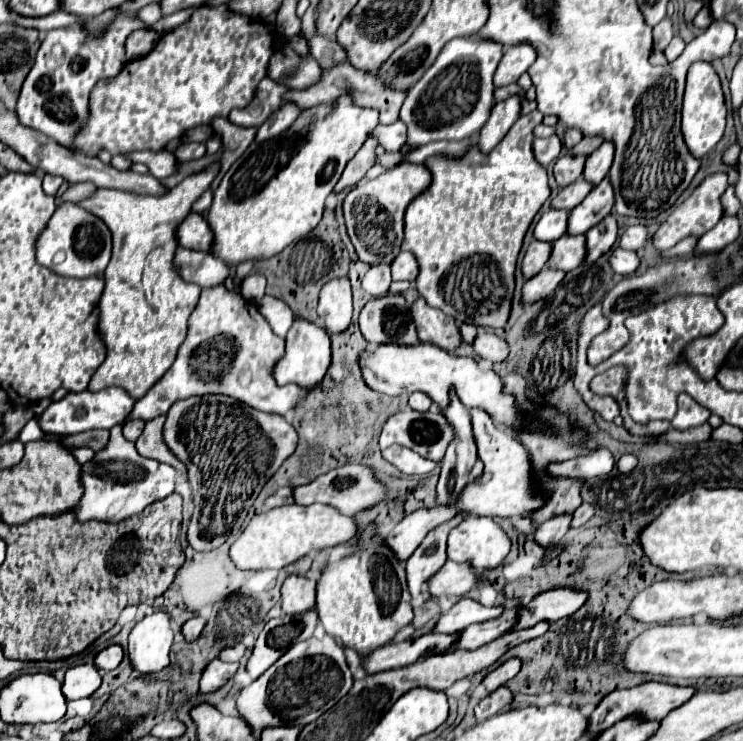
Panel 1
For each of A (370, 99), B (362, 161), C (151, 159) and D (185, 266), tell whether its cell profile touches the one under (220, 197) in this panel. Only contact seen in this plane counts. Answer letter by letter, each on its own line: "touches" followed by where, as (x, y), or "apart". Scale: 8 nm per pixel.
A: touches (352, 100)
B: touches (355, 154)
C: apart
D: touches (220, 258)

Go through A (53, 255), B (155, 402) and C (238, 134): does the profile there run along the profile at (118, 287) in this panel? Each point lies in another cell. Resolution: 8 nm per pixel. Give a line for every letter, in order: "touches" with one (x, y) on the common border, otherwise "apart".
A: touches (106, 226)
B: touches (178, 349)
C: touches (220, 168)

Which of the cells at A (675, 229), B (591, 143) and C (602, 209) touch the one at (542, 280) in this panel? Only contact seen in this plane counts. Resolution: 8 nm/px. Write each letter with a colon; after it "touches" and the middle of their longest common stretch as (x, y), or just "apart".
A: apart
B: apart
C: apart

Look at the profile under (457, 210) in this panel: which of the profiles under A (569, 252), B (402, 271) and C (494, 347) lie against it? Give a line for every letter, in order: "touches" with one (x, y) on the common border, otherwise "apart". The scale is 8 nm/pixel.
A: apart
B: touches (416, 262)
C: touches (488, 329)

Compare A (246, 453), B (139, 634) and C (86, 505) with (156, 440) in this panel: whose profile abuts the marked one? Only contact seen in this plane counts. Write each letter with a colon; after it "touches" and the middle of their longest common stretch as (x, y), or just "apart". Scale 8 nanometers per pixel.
A: touches (172, 451)
B: apart
C: touches (152, 458)

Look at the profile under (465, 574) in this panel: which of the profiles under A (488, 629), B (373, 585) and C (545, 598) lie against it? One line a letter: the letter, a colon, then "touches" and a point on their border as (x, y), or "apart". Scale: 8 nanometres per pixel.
A: apart
B: apart
C: apart

